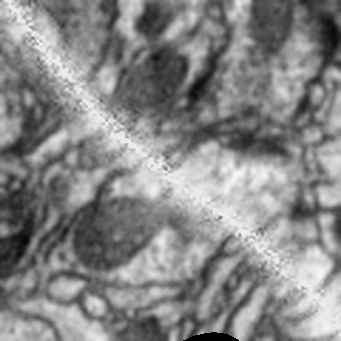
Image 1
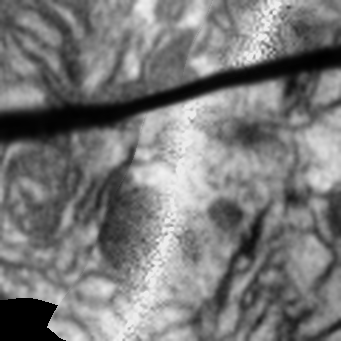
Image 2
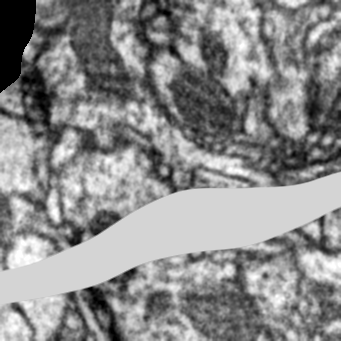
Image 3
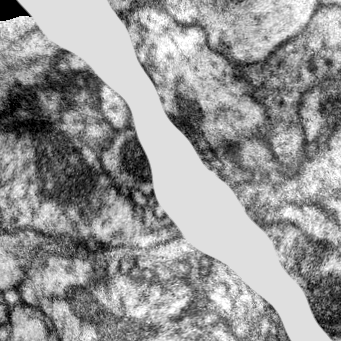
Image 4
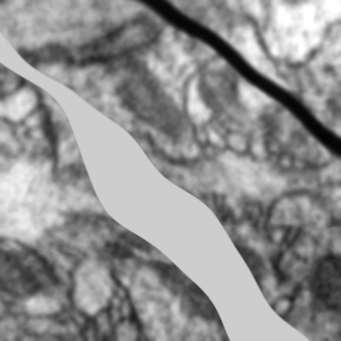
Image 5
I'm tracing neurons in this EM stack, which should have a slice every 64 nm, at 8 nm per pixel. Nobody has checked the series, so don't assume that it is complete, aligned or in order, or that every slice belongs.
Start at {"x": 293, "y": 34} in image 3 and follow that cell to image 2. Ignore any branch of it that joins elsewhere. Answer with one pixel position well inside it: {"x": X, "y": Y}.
{"x": 102, "y": 6}

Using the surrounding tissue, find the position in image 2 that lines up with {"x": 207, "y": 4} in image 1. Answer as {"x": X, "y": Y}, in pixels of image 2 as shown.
{"x": 216, "y": 14}

